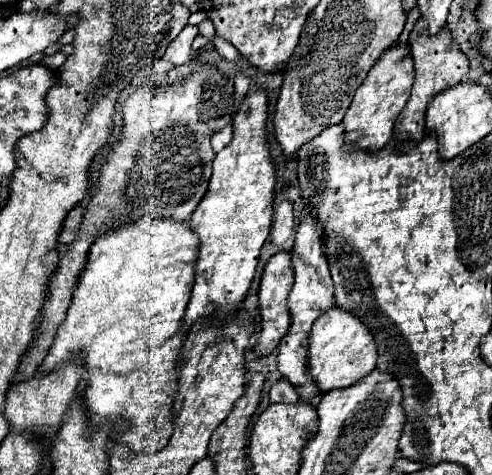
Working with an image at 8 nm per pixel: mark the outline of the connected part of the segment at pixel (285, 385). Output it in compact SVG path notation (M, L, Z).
M287 379L275 381L269 391L269 397L271 397L271 403L297 403L299 401L295 387Z

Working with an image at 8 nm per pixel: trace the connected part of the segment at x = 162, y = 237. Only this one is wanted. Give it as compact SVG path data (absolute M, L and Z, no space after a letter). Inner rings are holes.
M143 217L135 223L125 223L125 225L119 225L119 227L113 227L105 233L99 233L99 237L95 239L95 243L91 245L91 251L89 251L89 259L87 259L87 265L85 265L85 271L81 273L81 279L79 279L79 287L73 295L73 301L67 309L67 315L63 319L63 323L59 325L57 333L55 333L55 343L51 345L45 361L39 365L39 371L41 373L49 373L53 371L61 361L69 359L69 357L75 357L79 363L83 363L85 371L87 371L87 389L85 389L85 403L87 403L87 409L89 409L89 415L91 415L91 423L93 425L101 425L105 421L111 421L115 423L117 419L127 419L131 423L129 431L125 431L121 435L121 441L127 443L135 453L157 453L161 451L161 447L167 445L169 437L173 435L173 393L177 393L177 365L181 361L181 349L183 349L183 343L187 339L187 329L185 325L181 323L183 317L185 317L185 309L187 309L187 303L191 299L191 289L193 289L193 273L195 273L195 261L197 261L197 253L199 253L199 237L197 233L193 233L189 221L173 221L173 219L155 219L155 217ZM83 351L83 357L79 359L77 353Z

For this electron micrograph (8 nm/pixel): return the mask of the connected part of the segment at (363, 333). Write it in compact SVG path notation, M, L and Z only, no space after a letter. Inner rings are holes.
M331 307L313 325L309 337L309 375L315 379L319 389L349 387L361 377L369 375L377 365L377 345L373 345L373 333L365 329L363 321L357 321L353 313Z

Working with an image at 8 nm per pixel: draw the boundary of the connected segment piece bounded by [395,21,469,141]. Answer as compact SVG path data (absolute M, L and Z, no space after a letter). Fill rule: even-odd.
M425 21L415 23L415 27L409 35L409 45L411 45L413 61L415 61L415 83L411 89L411 97L409 97L405 109L401 111L395 127L401 137L421 141L421 135L425 135L425 109L427 109L429 101L439 91L461 83L465 79L465 73L469 71L469 61L467 61L465 53L461 51L457 39L449 33L449 29L441 29L441 33L437 33L437 37L429 37L429 33L425 33Z

